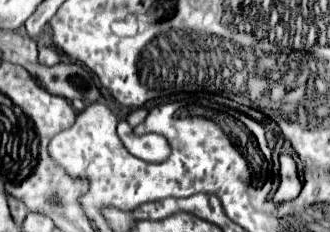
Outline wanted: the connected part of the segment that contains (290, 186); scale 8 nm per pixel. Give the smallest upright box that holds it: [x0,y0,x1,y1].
[271,154,301,204]

